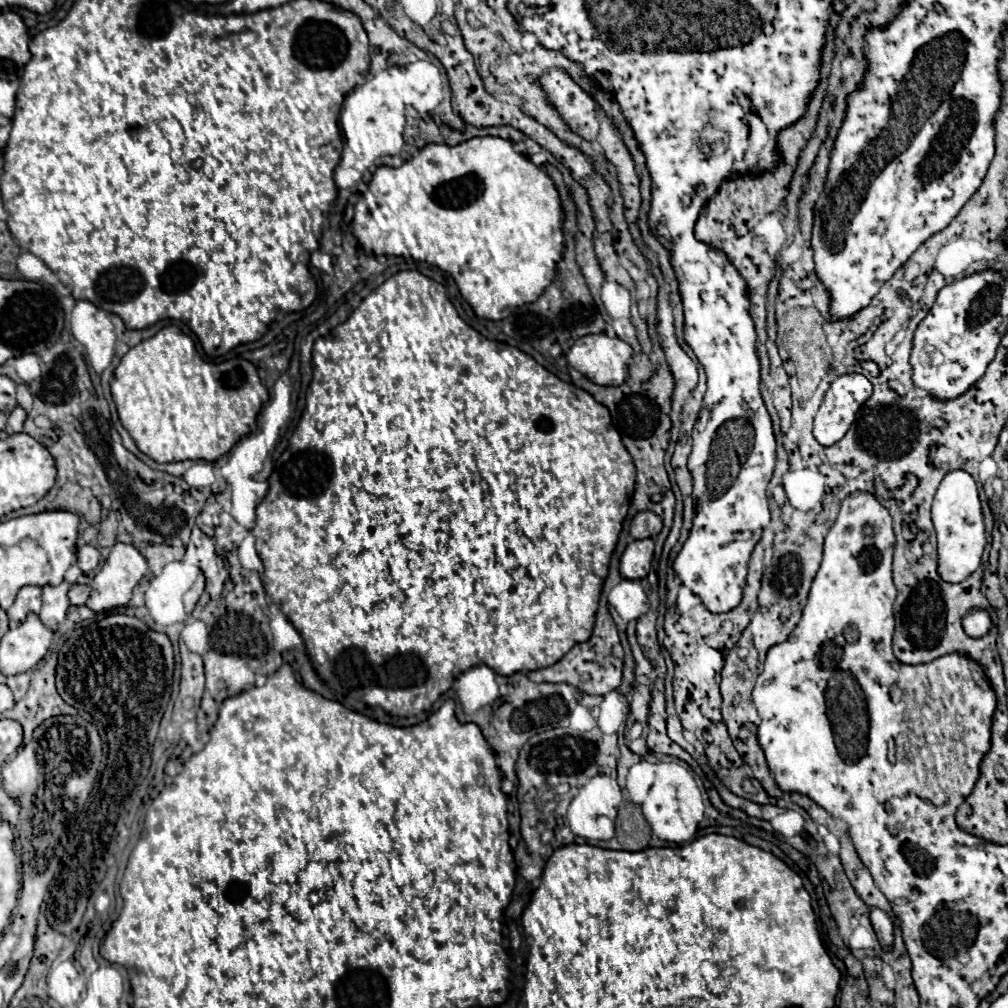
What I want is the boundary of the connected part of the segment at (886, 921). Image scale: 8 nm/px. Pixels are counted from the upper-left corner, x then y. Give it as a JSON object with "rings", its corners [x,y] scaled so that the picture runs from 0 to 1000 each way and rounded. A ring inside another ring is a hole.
{"rings":[[[865,900],[865,902],[863,902],[863,914],[865,914],[865,920],[867,920],[867,924],[869,924],[869,930],[871,930],[873,938],[875,938],[877,941],[885,941],[885,934],[887,934],[885,922],[887,922],[887,920],[885,920],[883,910],[881,910],[875,902]]]}

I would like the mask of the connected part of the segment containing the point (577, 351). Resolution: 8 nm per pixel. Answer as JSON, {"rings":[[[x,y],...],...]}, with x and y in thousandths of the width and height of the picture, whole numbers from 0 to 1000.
{"rings":[[[579,332],[562,350],[563,360],[591,382],[615,382],[623,376],[627,344],[613,334]]]}

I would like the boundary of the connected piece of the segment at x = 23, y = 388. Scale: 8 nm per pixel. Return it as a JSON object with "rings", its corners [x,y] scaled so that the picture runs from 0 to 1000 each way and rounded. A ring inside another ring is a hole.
{"rings":[[[20,380],[20,382],[16,384],[16,388],[18,388],[18,402],[24,404],[26,408],[30,408],[30,406],[32,406],[32,392],[30,392],[30,388],[28,388],[28,382]]]}

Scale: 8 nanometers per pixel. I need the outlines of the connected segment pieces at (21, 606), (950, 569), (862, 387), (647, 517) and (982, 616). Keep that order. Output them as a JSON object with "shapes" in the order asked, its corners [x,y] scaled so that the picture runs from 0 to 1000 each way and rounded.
{"shapes":[[[[28,580],[18,586],[18,592],[10,602],[8,612],[12,618],[22,618],[30,606],[38,608],[40,602],[42,602],[42,584],[36,580]]],[[[942,467],[927,493],[925,517],[931,531],[931,570],[940,578],[956,576],[972,563],[978,543],[978,527],[970,495],[970,481],[958,467]]],[[[833,372],[825,378],[815,404],[808,414],[808,434],[813,441],[823,443],[843,426],[849,408],[865,392],[865,382],[857,372]]],[[[647,507],[633,509],[625,519],[625,531],[629,535],[651,535],[651,531],[657,525],[657,515]]],[[[964,604],[964,608],[960,608],[954,614],[954,620],[956,620],[956,626],[961,632],[976,632],[984,622],[984,612],[978,604]]]]}

